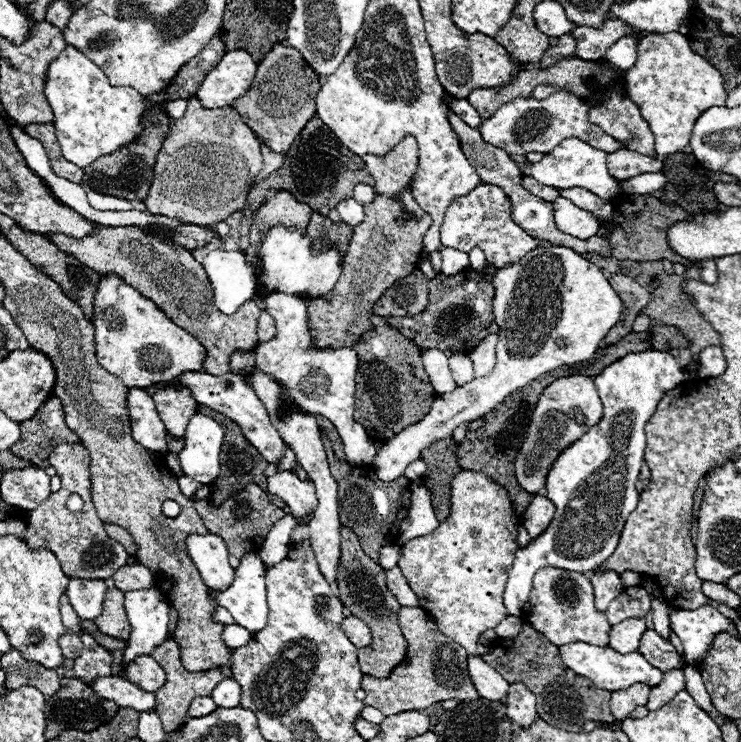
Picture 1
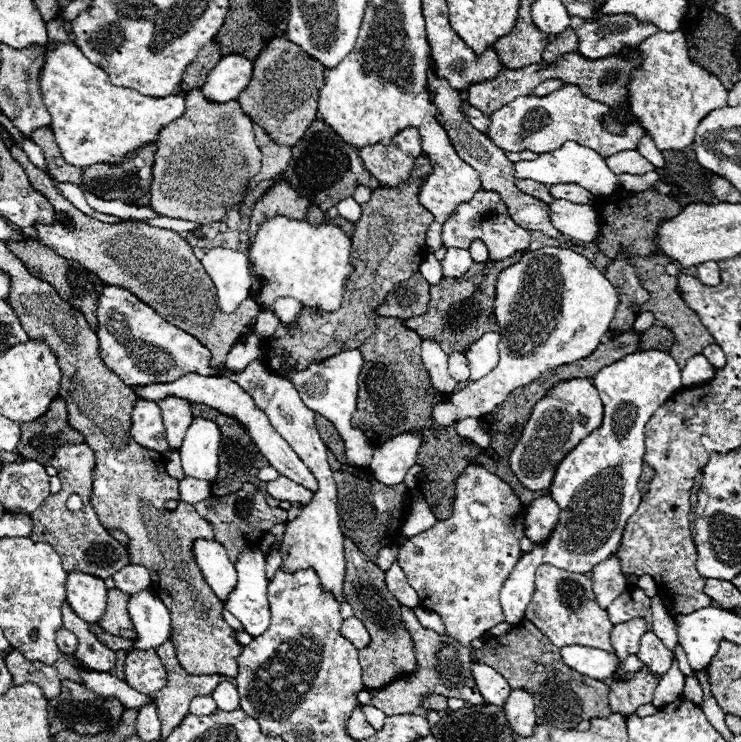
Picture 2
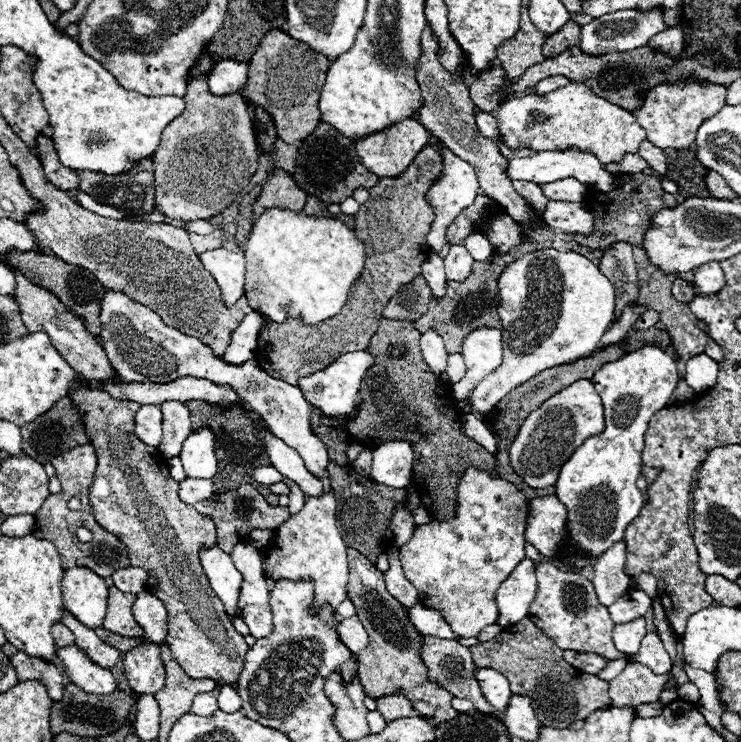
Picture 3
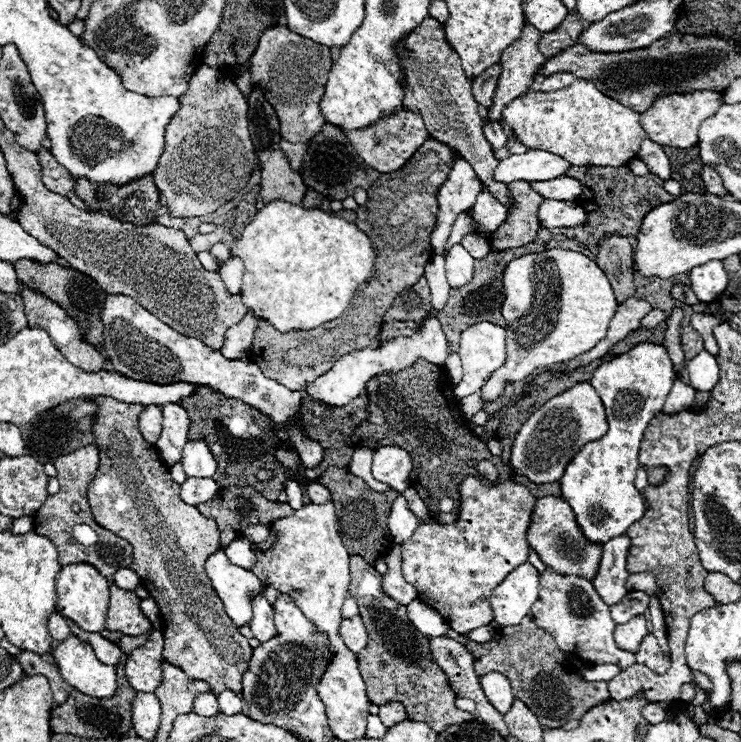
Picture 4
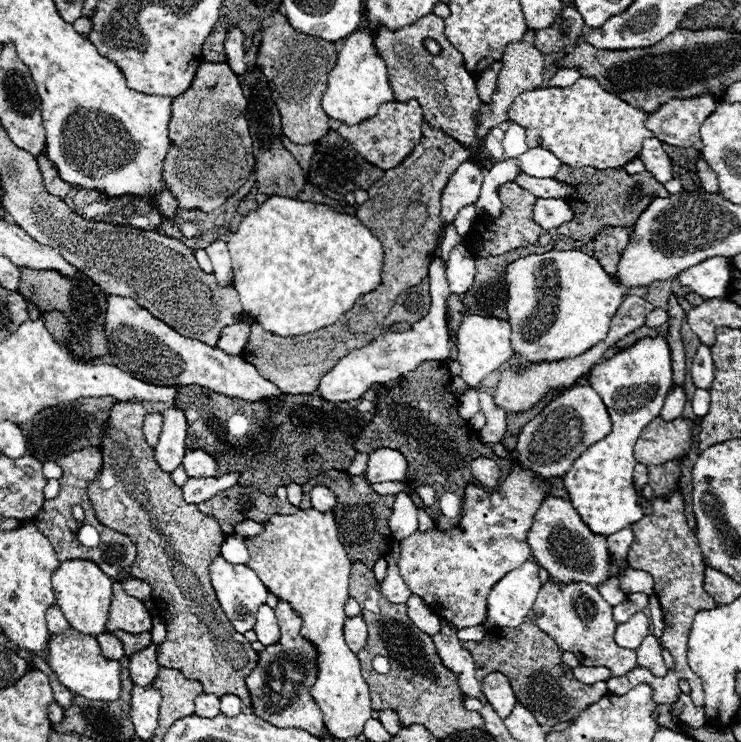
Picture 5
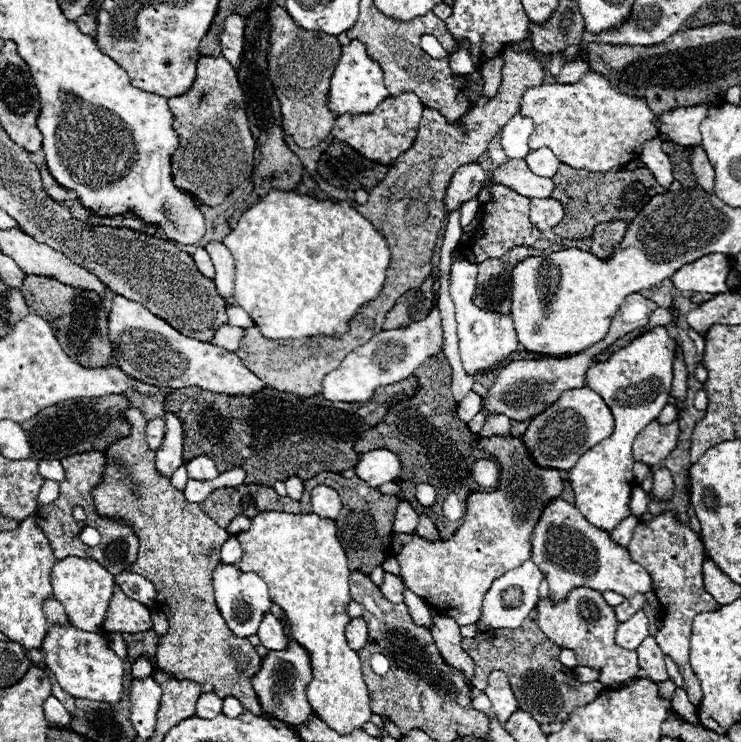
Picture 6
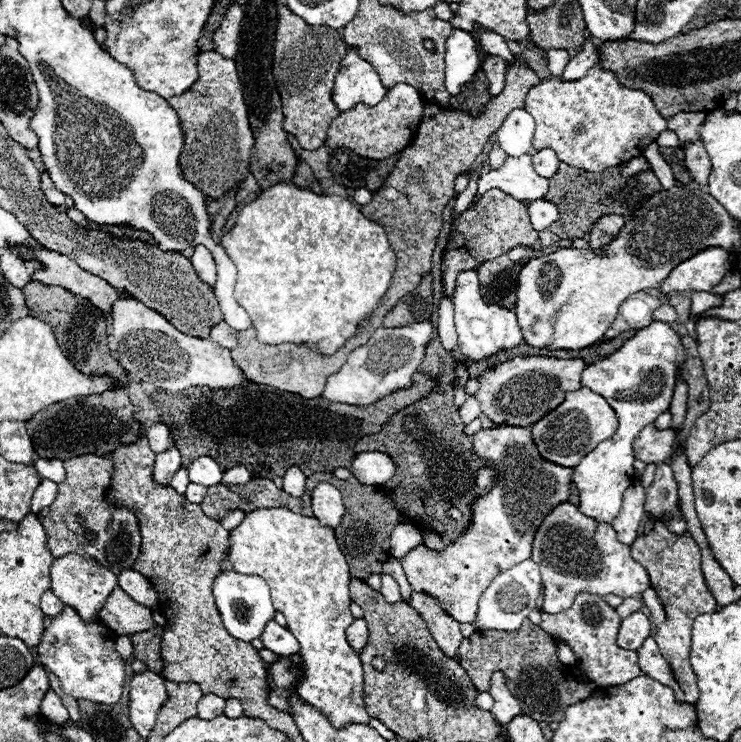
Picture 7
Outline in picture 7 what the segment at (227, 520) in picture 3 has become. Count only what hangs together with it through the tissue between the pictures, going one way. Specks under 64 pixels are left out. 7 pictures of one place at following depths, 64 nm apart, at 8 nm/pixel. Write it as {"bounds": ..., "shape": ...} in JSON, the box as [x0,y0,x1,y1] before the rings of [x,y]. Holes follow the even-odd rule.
{"bounds":[200,478,302,518],"shape":[[[252,478],[246,484],[218,484],[214,488],[208,488],[204,502],[200,504],[202,510],[212,518],[222,518],[226,510],[240,508],[244,512],[256,510],[256,508],[288,508],[292,512],[302,510],[302,498],[294,498],[280,490],[272,480],[268,478]]]}

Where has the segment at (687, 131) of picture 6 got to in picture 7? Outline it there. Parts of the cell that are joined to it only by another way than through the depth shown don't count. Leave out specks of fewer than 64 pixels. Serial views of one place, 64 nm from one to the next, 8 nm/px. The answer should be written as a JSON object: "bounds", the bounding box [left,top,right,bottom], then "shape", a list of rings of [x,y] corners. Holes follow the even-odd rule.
{"bounds":[668,112,704,142],"shape":[[[682,112],[668,120],[668,130],[674,130],[680,142],[690,142],[700,138],[700,124],[704,122],[704,112]]]}

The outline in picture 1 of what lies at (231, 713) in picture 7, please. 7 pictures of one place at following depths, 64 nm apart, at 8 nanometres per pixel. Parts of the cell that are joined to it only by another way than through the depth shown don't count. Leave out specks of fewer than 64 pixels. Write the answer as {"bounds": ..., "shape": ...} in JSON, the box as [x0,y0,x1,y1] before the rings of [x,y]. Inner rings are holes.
{"bounds":[212,678,240,708],"shape":[[[224,678],[212,690],[212,698],[220,708],[236,708],[240,704],[240,686],[234,678]]]}

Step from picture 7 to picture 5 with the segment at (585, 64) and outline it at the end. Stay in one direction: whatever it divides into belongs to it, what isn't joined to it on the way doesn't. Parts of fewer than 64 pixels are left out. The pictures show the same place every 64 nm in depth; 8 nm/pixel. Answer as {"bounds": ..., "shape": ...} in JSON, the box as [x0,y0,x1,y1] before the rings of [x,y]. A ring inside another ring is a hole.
{"bounds":[546,68,580,88],"shape":[[[560,68],[548,82],[546,86],[558,86],[558,88],[564,88],[574,84],[576,80],[580,78],[580,72],[576,68]]]}

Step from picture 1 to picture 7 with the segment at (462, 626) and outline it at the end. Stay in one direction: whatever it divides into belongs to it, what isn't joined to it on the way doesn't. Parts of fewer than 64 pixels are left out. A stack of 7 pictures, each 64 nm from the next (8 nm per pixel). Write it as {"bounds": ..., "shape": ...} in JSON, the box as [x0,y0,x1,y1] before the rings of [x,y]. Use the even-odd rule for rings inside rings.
{"bounds":[402,426,574,622],"shape":[[[482,426],[476,434],[472,434],[472,444],[474,444],[474,452],[480,458],[488,460],[496,472],[492,490],[486,496],[474,500],[474,504],[472,504],[472,512],[474,512],[472,526],[452,546],[446,546],[444,552],[434,552],[426,546],[418,546],[418,550],[412,550],[402,560],[402,568],[404,568],[404,574],[406,574],[412,590],[424,590],[426,594],[434,594],[434,598],[438,598],[442,602],[442,608],[446,610],[446,614],[450,614],[458,622],[472,622],[476,618],[478,598],[480,598],[482,590],[486,590],[490,580],[494,576],[498,576],[498,572],[530,558],[532,542],[534,542],[534,536],[536,536],[542,520],[558,504],[568,502],[570,488],[572,488],[572,474],[574,474],[574,468],[558,466],[558,464],[548,462],[540,456],[540,452],[532,440],[530,428]]]}

